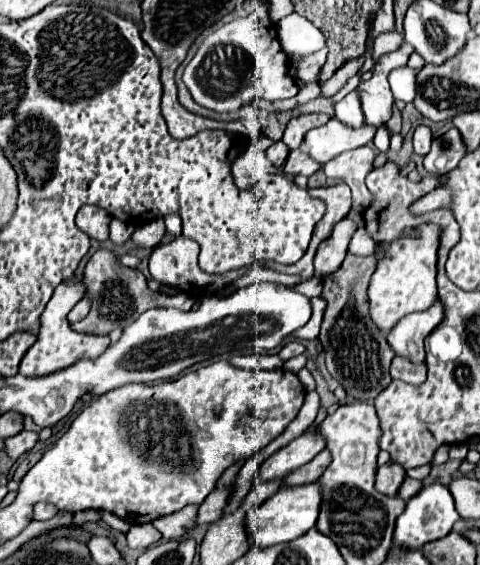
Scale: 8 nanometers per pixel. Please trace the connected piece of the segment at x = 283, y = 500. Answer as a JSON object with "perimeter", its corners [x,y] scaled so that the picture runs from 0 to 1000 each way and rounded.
{"perimeter":[[[663,853],[638,860],[592,860],[571,878],[563,878],[542,899],[533,899],[517,913],[517,935],[525,942],[525,959],[538,966],[571,966],[583,959],[604,959],[646,935],[658,931],[658,917],[667,906],[671,888],[671,864]]]}

